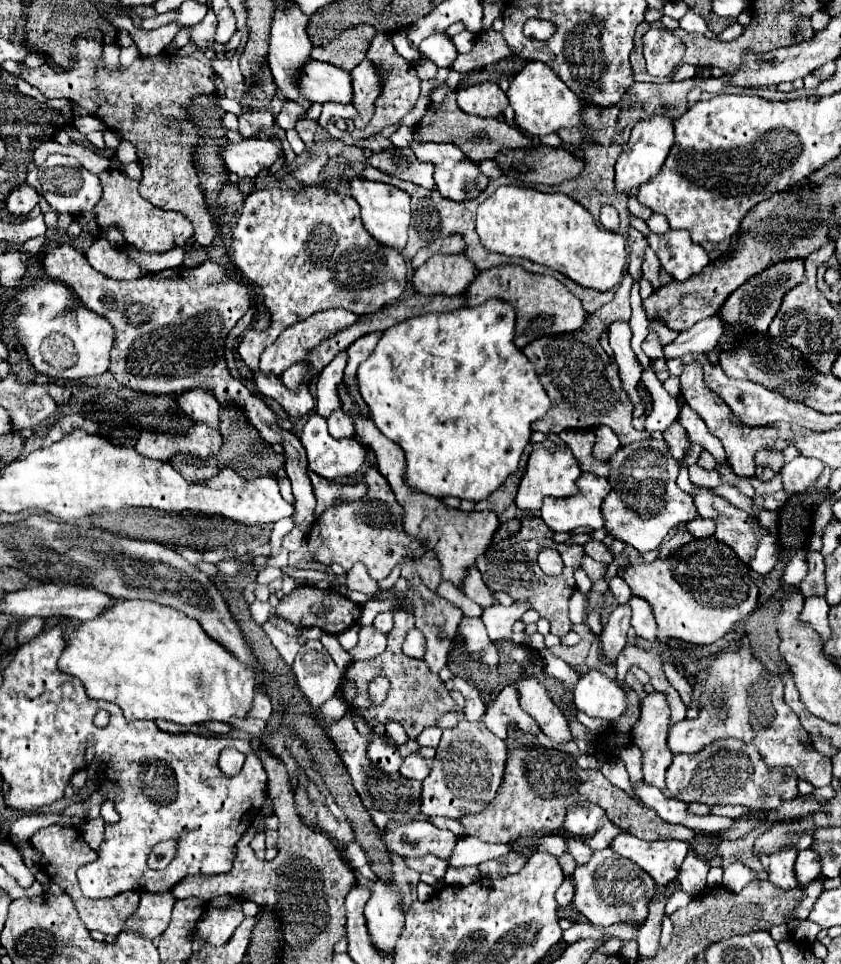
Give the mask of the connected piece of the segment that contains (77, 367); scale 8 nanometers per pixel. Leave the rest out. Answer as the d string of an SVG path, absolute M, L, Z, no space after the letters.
M36 283L34 287L20 291L16 295L22 311L16 317L16 337L24 345L30 363L38 373L54 379L82 379L98 377L108 371L110 349L114 343L112 325L88 311L76 307L76 311L66 309L66 295L70 289L62 283Z

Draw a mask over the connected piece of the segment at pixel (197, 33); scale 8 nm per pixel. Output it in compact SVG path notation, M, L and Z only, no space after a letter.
M210 9L208 13L206 13L206 17L198 23L198 25L194 25L194 27L190 27L190 39L198 45L198 47L202 47L204 49L204 53L206 53L206 57L208 59L214 59L216 57L216 51L210 47L212 43L214 43L214 31L216 31L216 25L218 25L218 21L216 21L216 15L214 15L214 11Z

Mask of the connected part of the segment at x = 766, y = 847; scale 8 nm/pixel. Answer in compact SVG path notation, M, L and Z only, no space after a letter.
M802 817L802 819L796 819L794 823L774 823L766 833L762 833L754 841L752 855L760 857L760 855L776 853L784 847L794 847L800 833L804 833L808 829L814 829L814 827L818 827L814 817Z

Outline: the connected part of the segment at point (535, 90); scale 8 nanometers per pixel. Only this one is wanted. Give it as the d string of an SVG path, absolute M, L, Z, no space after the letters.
M532 61L528 63L520 73L516 73L510 79L510 89L508 89L508 101L510 107L514 109L514 121L516 125L526 131L528 135L546 135L554 133L562 127L580 127L580 109L582 101L558 79L558 75L544 63Z

